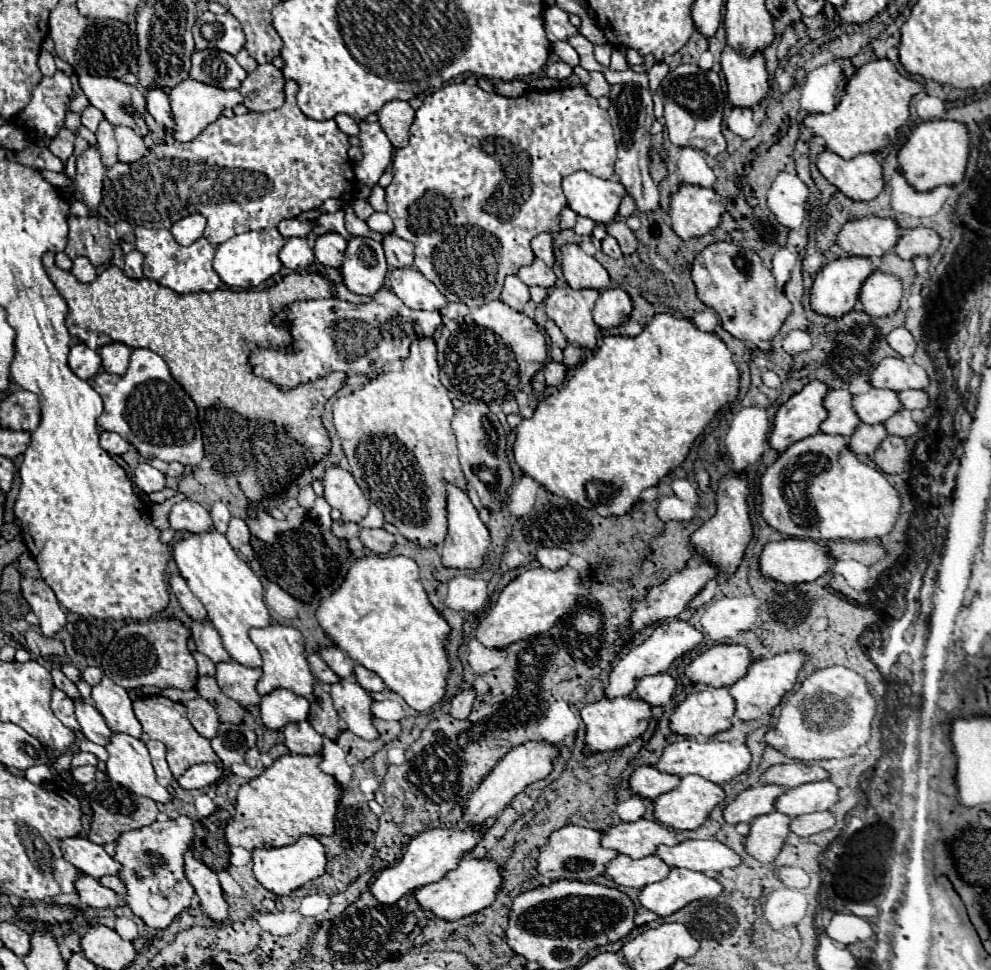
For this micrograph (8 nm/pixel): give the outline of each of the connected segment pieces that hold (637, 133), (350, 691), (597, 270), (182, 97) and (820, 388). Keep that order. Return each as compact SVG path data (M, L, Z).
M635 82L627 84L615 84L609 92L609 116L615 130L617 140L617 162L615 162L615 174L619 176L619 182L627 188L627 192L635 198L635 204L641 212L651 212L659 206L659 190L649 174L649 148L651 148L651 124L655 120L653 116L653 98L651 92L641 88Z
M339 680L337 684L331 684L331 698L335 704L335 710L347 730L353 734L365 738L365 740L375 740L377 730L371 724L371 696L365 692L357 682L351 680Z
M577 244L561 246L561 270L567 284L575 290L607 290L611 284L607 270L593 256L585 254Z
M187 78L183 82L179 82L175 88L169 90L169 104L171 104L171 112L173 112L173 128L171 130L163 130L167 138L175 140L175 142L191 142L195 140L209 124L213 124L223 108L235 108L237 104L241 104L241 94L237 90L217 90L215 86L207 86L203 82L197 82L193 78Z
M809 382L801 392L793 394L775 414L769 446L775 452L785 452L791 444L819 432L819 424L827 418L823 398L829 388L823 382Z

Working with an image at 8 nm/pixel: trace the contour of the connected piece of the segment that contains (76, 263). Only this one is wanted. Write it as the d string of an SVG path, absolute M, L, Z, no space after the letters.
M81 256L81 258L75 258L73 260L73 268L71 268L71 274L79 280L79 282L93 282L97 278L97 272L93 268L93 264L89 262L89 258Z

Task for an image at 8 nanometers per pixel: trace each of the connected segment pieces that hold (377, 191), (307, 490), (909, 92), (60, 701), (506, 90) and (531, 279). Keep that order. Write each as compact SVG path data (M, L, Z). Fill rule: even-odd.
M373 186L373 192L369 196L369 204L375 208L375 212L385 212L387 204L385 204L385 190L379 186Z
M303 486L303 488L299 488L299 494L297 494L297 502L299 502L299 506L303 506L305 510L311 510L311 506L313 506L313 502L315 502L315 492L313 492L313 488L311 486Z
M877 60L867 62L849 78L843 96L835 110L829 114L809 114L803 124L825 140L825 148L849 160L859 154L879 152L897 134L909 118L909 100L921 92L923 86L911 78L901 76L893 62Z
M53 690L53 696L51 696L51 710L55 712L55 716L71 730L79 730L79 722L73 714L73 700L63 692L63 690Z
M511 80L511 82L499 82L495 84L495 92L501 96L509 96L509 98L517 98L527 90L527 82L525 80Z
M535 258L531 264L521 266L517 272L517 278L527 286L543 286L549 288L555 284L555 272L539 258Z

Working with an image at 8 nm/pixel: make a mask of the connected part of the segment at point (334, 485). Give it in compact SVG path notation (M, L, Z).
M329 466L323 478L325 500L341 510L345 522L361 522L367 516L369 500L363 496L353 474L341 466Z

